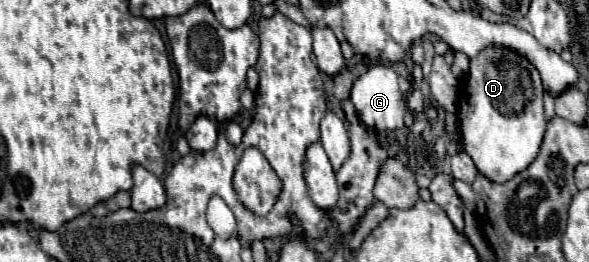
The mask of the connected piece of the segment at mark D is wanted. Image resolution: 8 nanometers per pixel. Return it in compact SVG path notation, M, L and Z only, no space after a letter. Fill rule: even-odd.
M488 48L470 60L470 72L458 102L458 120L464 152L484 178L504 184L534 162L546 132L542 96L538 70L512 50Z

